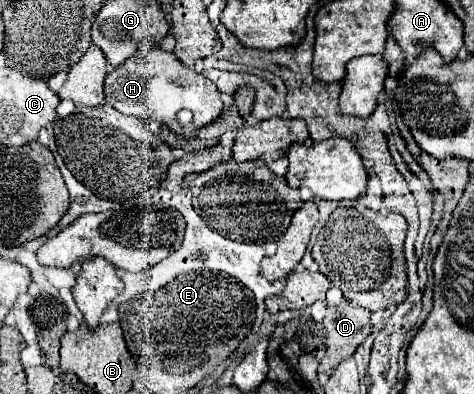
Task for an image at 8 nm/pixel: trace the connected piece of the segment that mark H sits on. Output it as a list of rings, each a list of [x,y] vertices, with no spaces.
[[[157,45],[143,47],[135,57],[111,71],[105,79],[105,99],[117,111],[135,115],[143,121],[159,121],[181,137],[191,137],[195,129],[211,123],[221,115],[223,103],[213,81],[189,69],[169,51]]]

